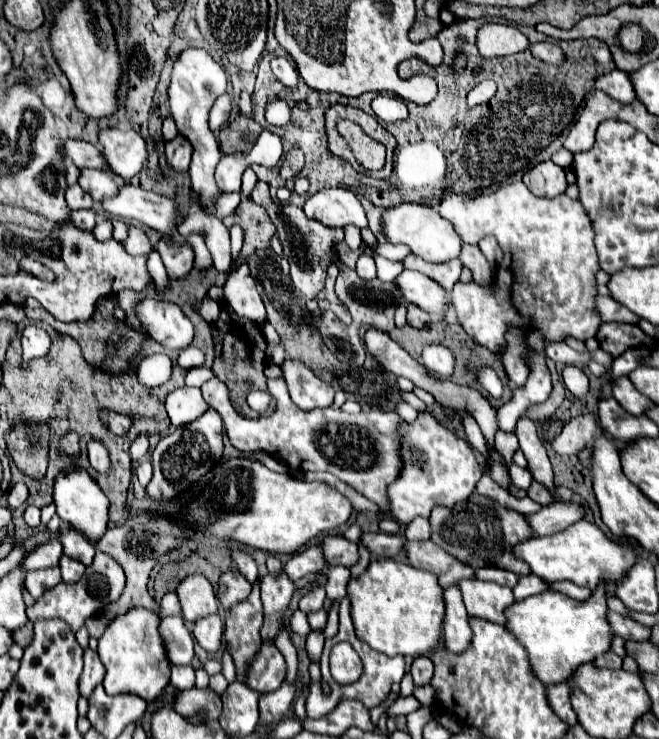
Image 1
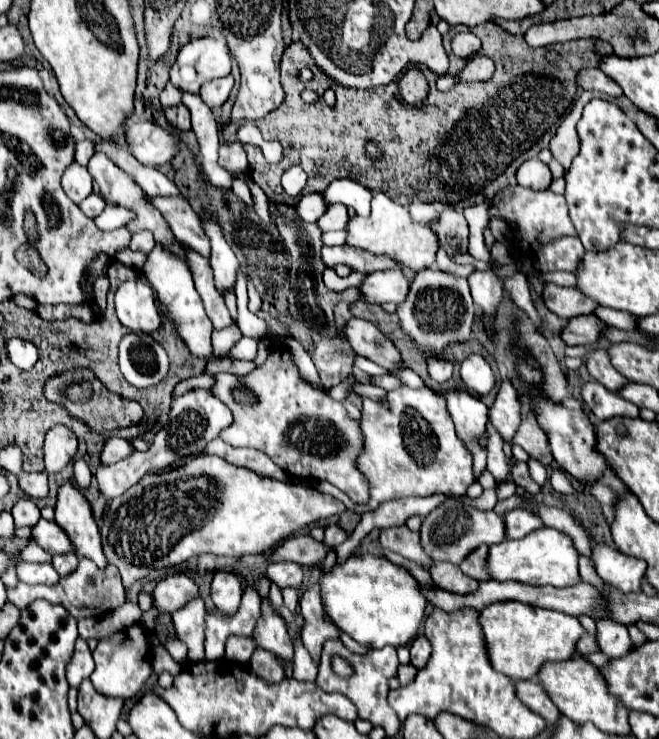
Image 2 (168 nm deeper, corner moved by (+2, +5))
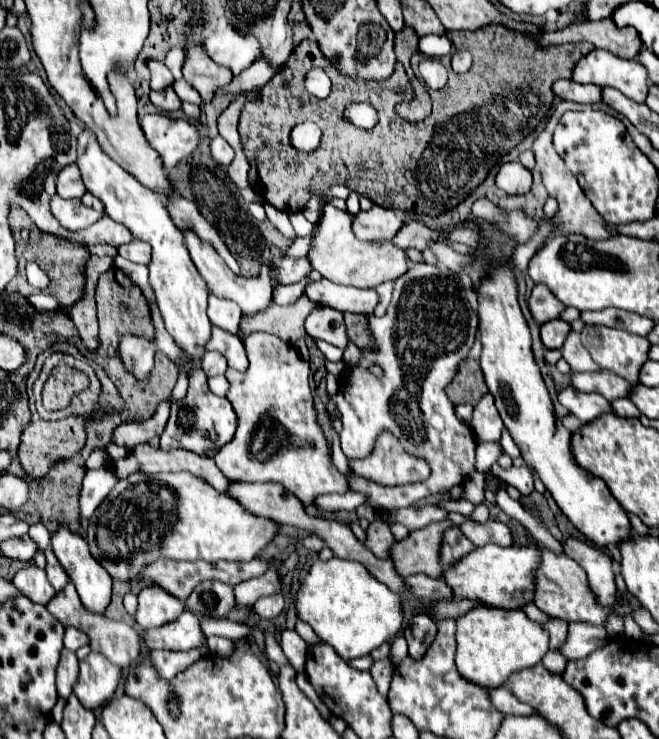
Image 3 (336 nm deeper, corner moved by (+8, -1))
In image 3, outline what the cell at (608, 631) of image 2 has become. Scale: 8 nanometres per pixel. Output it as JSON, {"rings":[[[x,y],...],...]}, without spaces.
{"rings":[[[570,623],[568,625],[568,639],[564,649],[560,649],[562,655],[568,659],[584,659],[596,649],[602,649],[608,645],[608,633],[604,627],[594,627],[590,623]]]}

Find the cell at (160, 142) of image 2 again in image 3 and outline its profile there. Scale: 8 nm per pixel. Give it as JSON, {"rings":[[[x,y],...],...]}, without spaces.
{"rings":[[[146,115],[142,119],[142,131],[148,145],[160,155],[164,169],[176,167],[200,143],[200,135],[192,123],[166,115]]]}

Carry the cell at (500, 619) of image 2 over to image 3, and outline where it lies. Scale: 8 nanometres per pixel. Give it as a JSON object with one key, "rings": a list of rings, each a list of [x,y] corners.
{"rings":[[[474,607],[466,615],[458,617],[456,625],[456,667],[466,679],[484,687],[504,685],[512,673],[542,663],[542,657],[548,653],[548,631],[530,621],[520,609]]]}

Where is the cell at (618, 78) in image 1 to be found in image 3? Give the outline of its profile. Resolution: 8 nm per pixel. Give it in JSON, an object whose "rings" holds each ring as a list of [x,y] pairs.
{"rings":[[[560,79],[552,87],[558,97],[574,103],[598,103],[602,101],[602,87],[598,85],[580,85],[572,79]]]}

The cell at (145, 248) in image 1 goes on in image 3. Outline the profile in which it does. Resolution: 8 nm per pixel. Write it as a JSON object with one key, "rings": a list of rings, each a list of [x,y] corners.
{"rings":[[[130,241],[130,243],[118,247],[118,255],[128,259],[128,261],[132,261],[132,263],[148,265],[148,261],[150,261],[150,247],[146,243],[140,243],[140,241]]]}

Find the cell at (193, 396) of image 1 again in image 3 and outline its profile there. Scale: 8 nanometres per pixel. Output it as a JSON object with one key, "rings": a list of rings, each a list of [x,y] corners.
{"rings":[[[216,375],[216,377],[208,379],[208,387],[214,391],[214,395],[226,395],[228,381],[224,379],[224,375]]]}

